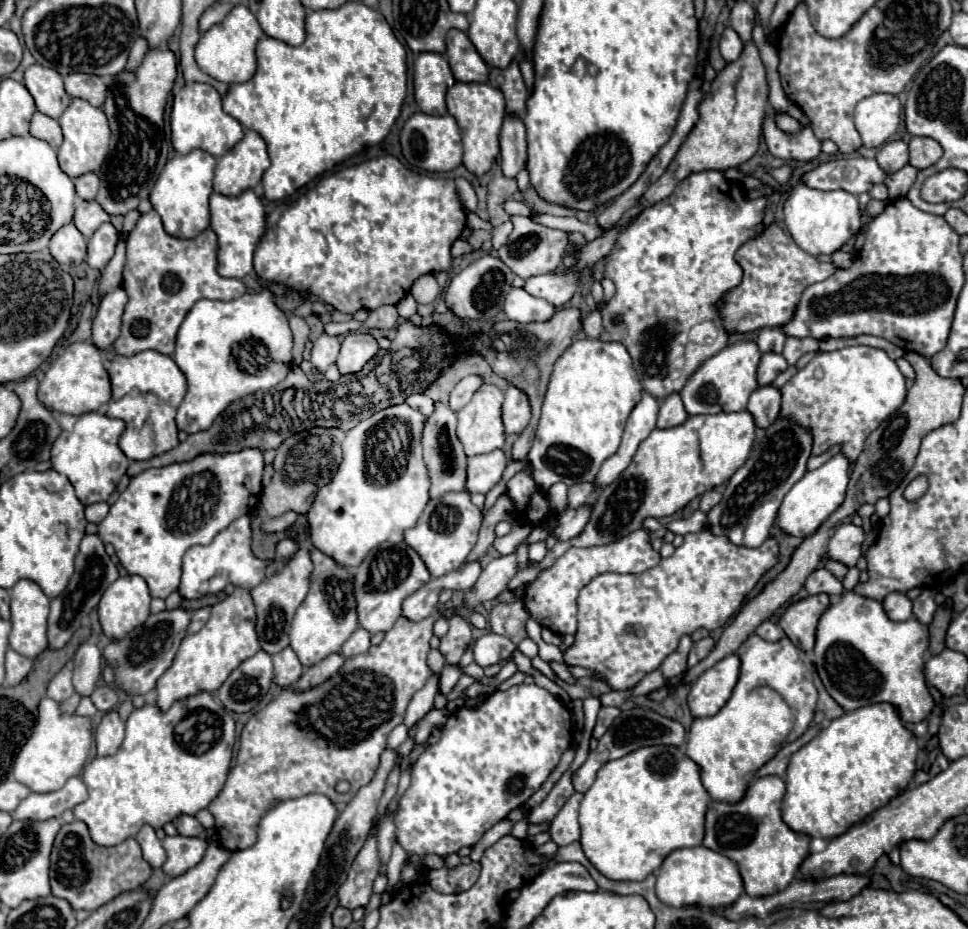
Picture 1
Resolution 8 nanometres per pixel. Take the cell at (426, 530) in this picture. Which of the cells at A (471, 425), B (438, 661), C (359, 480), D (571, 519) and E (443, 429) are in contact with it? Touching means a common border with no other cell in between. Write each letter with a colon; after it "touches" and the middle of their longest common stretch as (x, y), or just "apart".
A: apart
B: apart
C: touches (417, 521)
D: apart
E: touches (447, 493)

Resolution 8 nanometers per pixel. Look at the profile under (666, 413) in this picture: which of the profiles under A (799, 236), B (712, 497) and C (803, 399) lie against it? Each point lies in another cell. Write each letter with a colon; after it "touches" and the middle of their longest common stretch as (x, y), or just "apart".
A: apart
B: apart
C: apart

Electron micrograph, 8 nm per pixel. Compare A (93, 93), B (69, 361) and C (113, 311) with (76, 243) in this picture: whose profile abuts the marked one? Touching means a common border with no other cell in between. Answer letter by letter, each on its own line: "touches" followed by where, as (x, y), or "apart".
A: apart
B: apart
C: apart

